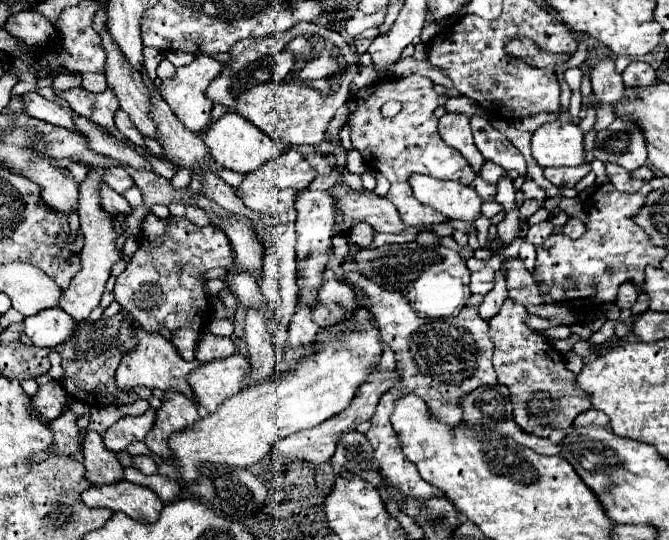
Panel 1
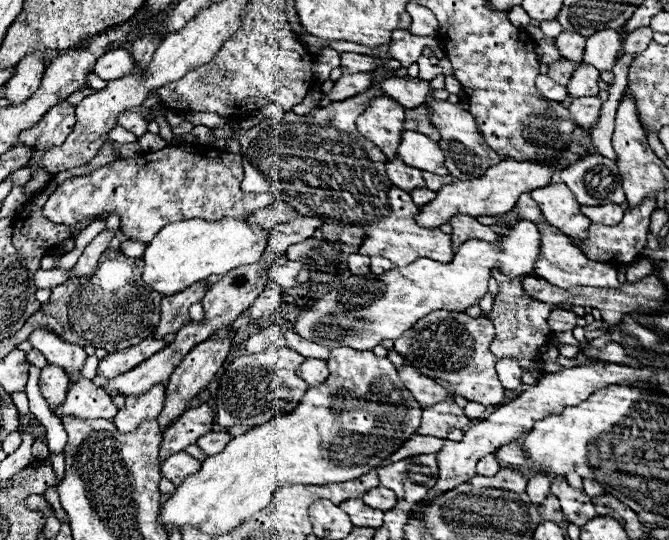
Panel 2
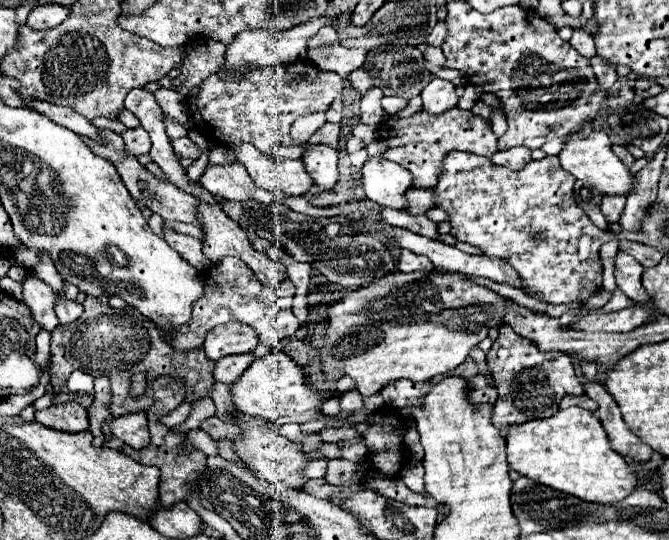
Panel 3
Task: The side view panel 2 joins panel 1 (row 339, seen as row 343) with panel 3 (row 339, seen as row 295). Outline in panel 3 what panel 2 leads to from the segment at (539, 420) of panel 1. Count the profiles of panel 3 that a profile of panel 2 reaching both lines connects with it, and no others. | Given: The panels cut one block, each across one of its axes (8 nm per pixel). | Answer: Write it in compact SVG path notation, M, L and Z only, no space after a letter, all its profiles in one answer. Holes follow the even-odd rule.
M502 324L498 330L498 340L486 354L494 384L498 388L498 400L492 414L494 426L508 428L512 424L548 418L558 410L558 404L566 394L584 394L584 388L576 378L574 364L566 354L540 352L532 342L524 340L522 336L516 336L516 332L508 328L508 324Z

